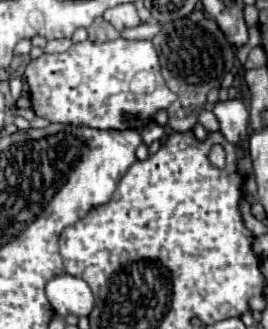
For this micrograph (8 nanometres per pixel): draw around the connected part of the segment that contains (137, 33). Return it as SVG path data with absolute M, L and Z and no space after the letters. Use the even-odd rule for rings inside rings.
M145 23L145 25L137 25L133 29L123 29L121 31L121 37L123 39L129 39L129 41L137 41L137 39L153 39L157 35L157 31L161 29L161 25L151 25L151 23Z

